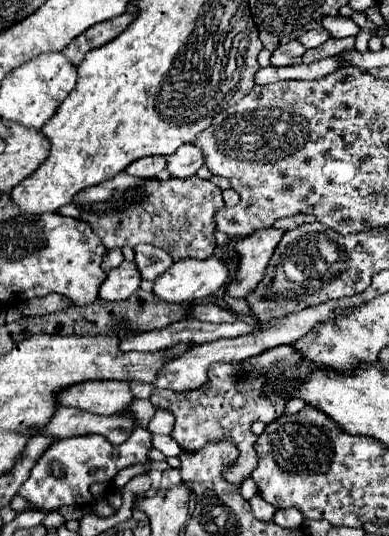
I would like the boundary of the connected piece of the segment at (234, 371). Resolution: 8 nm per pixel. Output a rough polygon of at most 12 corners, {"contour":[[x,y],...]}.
{"contour":[[293,345],[211,363],[193,391],[155,389],[183,451],[231,439],[227,481],[257,455],[251,423],[271,423],[319,369]]}

